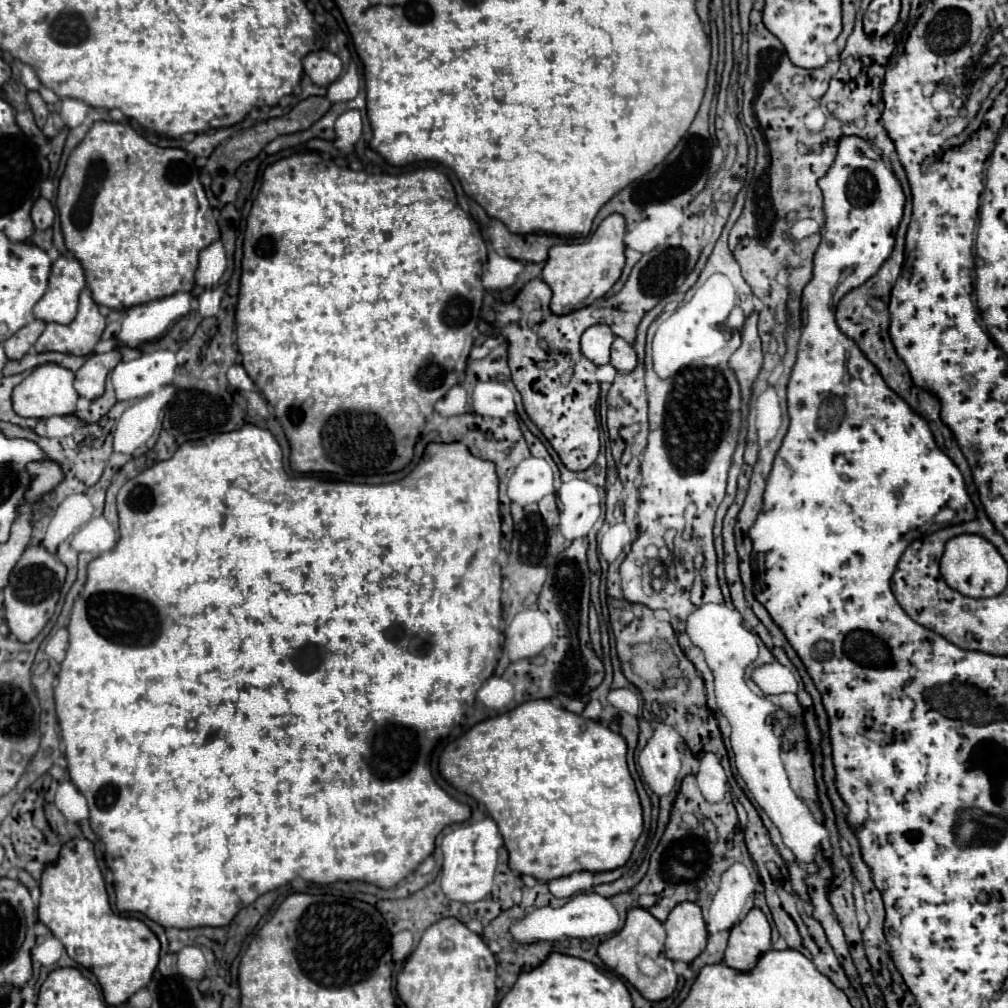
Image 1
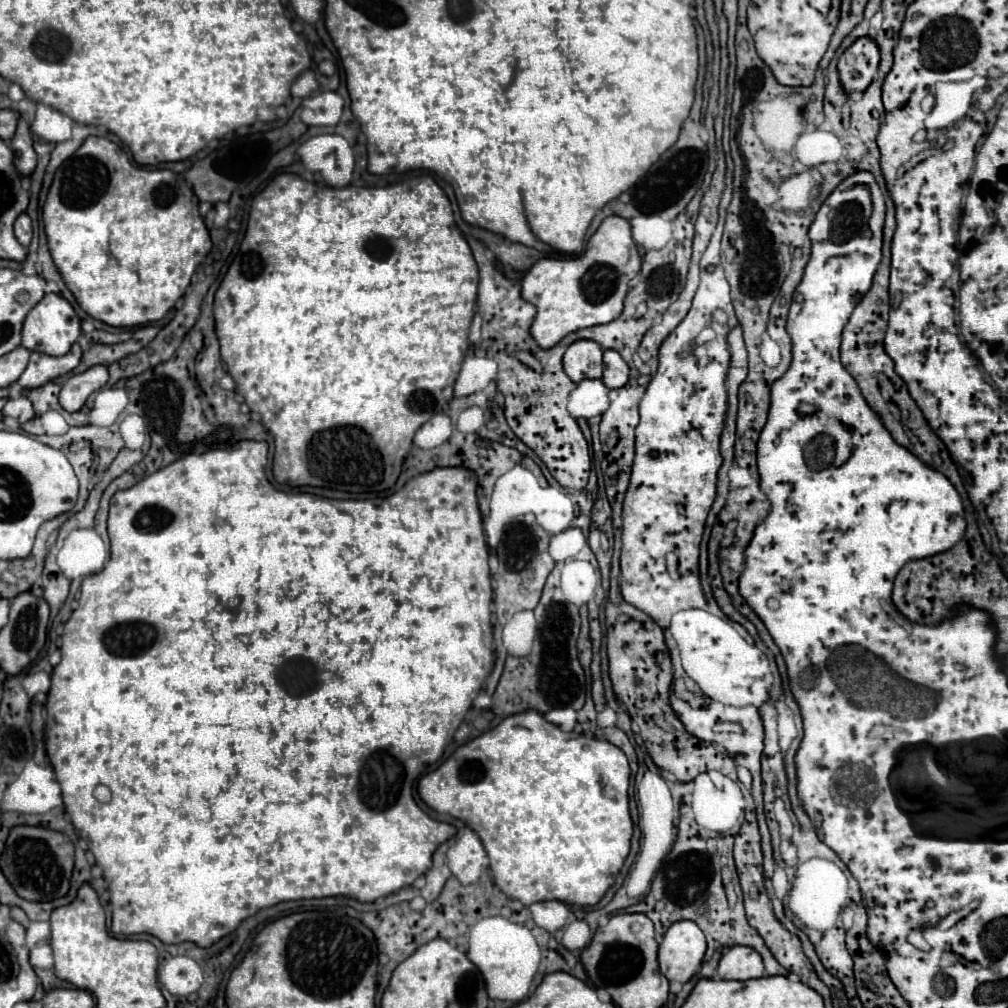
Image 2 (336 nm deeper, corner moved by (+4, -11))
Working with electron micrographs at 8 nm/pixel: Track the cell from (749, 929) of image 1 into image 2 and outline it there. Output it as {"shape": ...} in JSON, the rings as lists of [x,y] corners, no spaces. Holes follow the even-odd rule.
{"shape":[[[730,947],[726,955],[722,955],[718,965],[720,979],[756,979],[764,977],[764,965],[762,957],[748,947]]]}

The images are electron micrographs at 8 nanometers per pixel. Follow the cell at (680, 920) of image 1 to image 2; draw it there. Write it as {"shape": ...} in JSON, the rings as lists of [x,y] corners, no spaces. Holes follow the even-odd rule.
{"shape":[[[676,921],[660,943],[660,971],[668,981],[686,983],[706,953],[706,939],[694,921]]]}

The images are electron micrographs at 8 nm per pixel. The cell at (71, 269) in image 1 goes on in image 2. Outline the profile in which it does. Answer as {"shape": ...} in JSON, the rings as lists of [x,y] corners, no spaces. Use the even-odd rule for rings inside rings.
{"shape":[[[48,293],[28,315],[24,321],[24,329],[22,329],[22,347],[26,347],[28,351],[40,351],[46,355],[54,355],[60,357],[64,353],[68,353],[68,349],[78,341],[78,337],[82,335],[80,329],[80,319],[76,317],[72,305],[56,293]]]}

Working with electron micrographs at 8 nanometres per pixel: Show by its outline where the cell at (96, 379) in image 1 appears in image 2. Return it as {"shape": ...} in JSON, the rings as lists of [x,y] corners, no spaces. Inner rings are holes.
{"shape":[[[96,365],[84,373],[72,375],[60,391],[60,405],[64,411],[74,413],[80,411],[90,393],[102,389],[108,383],[108,369],[104,365]]]}

